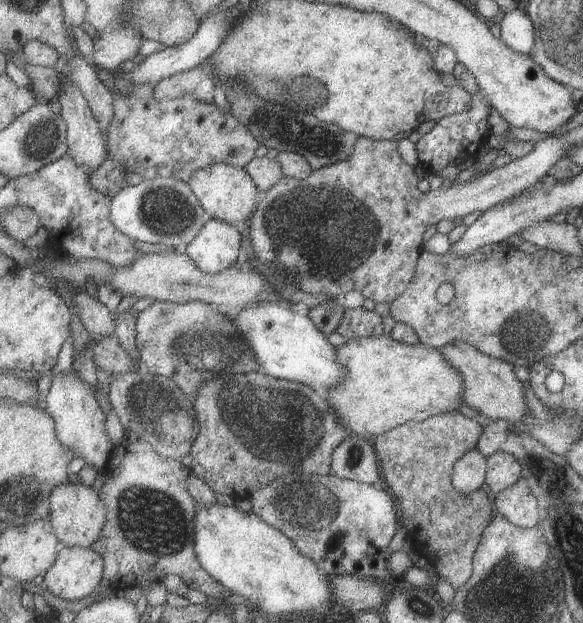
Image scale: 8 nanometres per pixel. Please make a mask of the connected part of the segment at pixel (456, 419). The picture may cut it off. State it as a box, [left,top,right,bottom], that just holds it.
[371,410,493,589]

